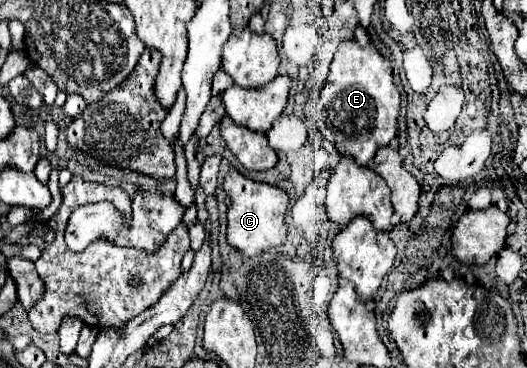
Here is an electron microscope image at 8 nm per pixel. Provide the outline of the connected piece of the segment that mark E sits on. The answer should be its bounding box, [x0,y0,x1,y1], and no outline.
[312,41,400,167]

